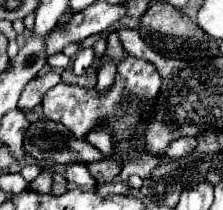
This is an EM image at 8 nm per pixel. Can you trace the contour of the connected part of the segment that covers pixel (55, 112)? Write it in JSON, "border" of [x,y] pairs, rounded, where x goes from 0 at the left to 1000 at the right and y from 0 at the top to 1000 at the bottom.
{"border":[[[561,257],[561,286],[525,314],[516,390],[471,457],[444,457],[426,419],[345,419],[345,410],[309,410],[309,400],[256,400],[193,457],[184,524],[193,524],[202,562],[274,581],[354,657],[381,648],[426,590],[471,581],[471,600],[507,638],[507,667],[534,667],[543,695],[570,705],[623,571],[650,571],[668,552],[668,524],[677,524],[686,476],[704,467],[713,410],[722,410],[713,343],[704,343],[704,324],[686,324],[686,305]]]}

